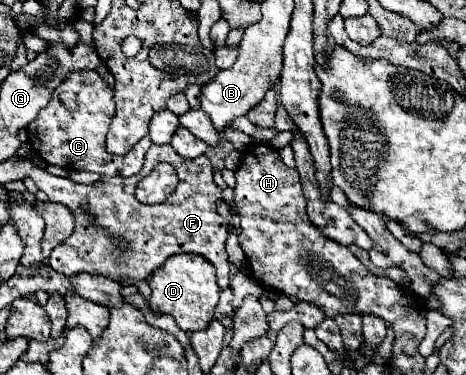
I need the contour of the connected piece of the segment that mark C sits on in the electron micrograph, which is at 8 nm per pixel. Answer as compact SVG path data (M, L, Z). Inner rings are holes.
M74 71L56 89L50 103L38 113L38 117L26 127L28 141L36 155L46 163L58 165L66 171L92 171L100 175L138 175L144 163L144 155L152 145L146 135L126 155L112 155L106 151L106 133L114 117L112 89L96 71Z

